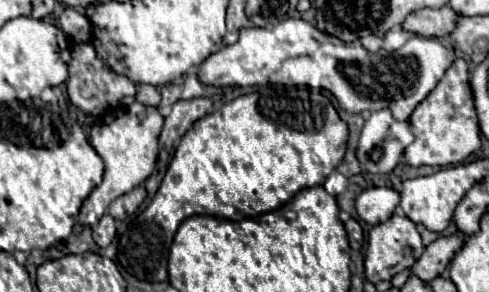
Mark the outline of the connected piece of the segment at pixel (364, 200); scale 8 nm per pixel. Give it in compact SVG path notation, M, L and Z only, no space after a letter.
M387 187L365 189L355 199L357 215L369 225L379 225L379 223L387 221L395 213L397 205L399 205L399 193L393 189L387 189Z

